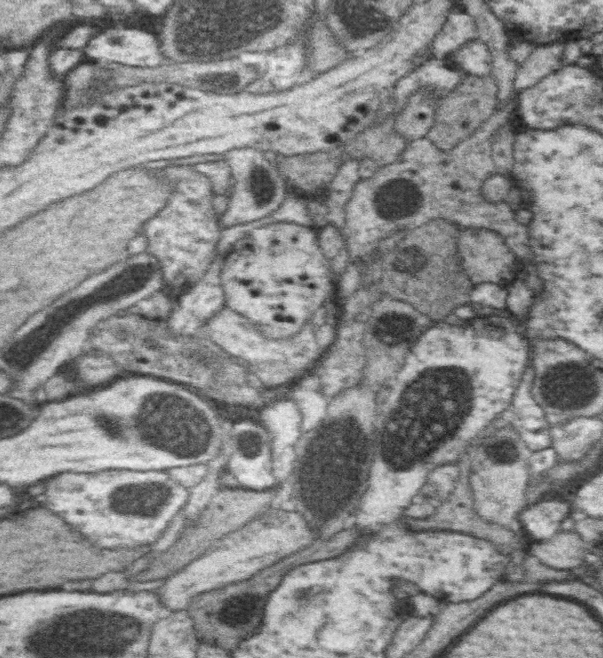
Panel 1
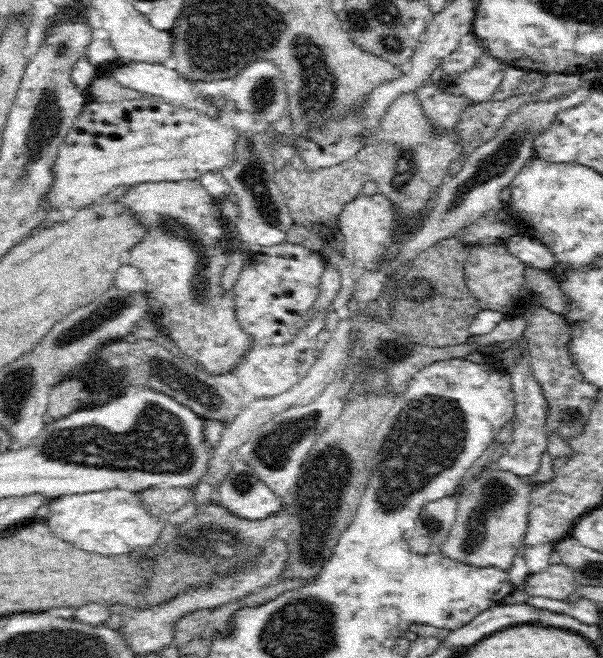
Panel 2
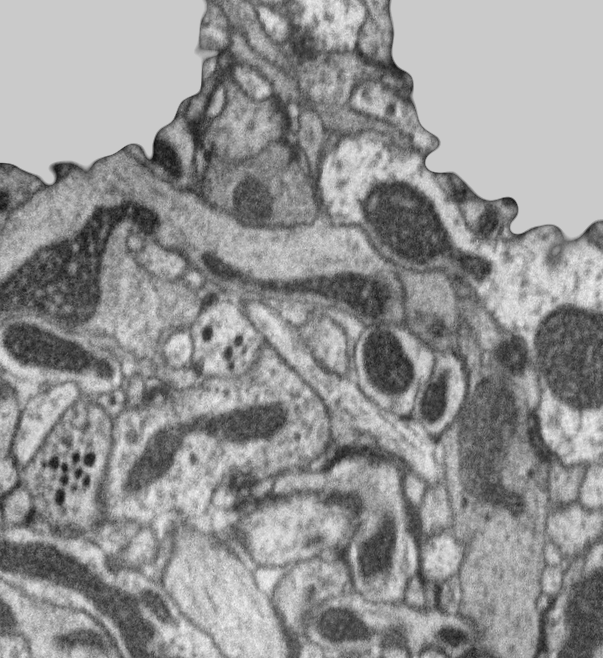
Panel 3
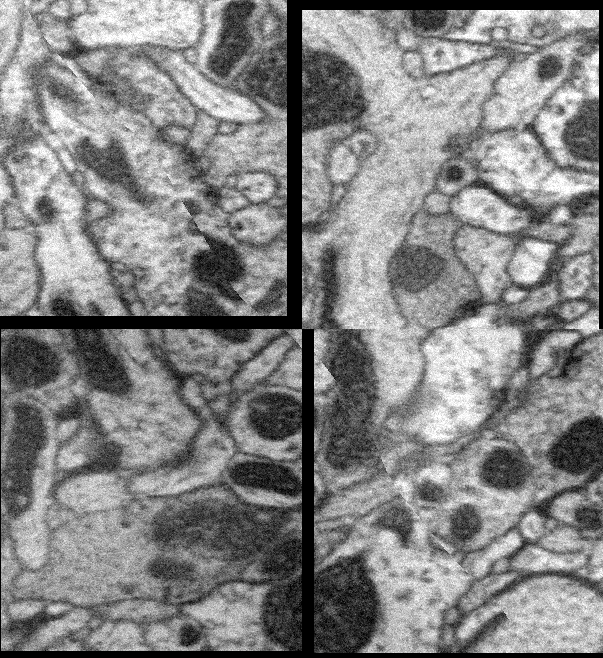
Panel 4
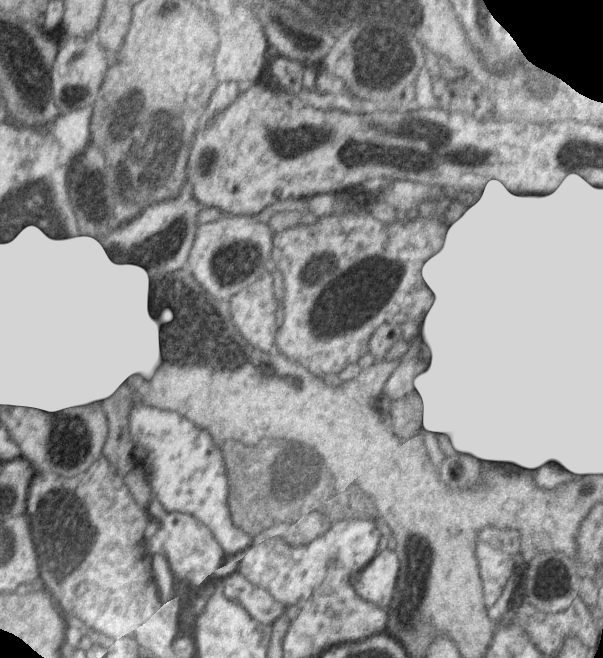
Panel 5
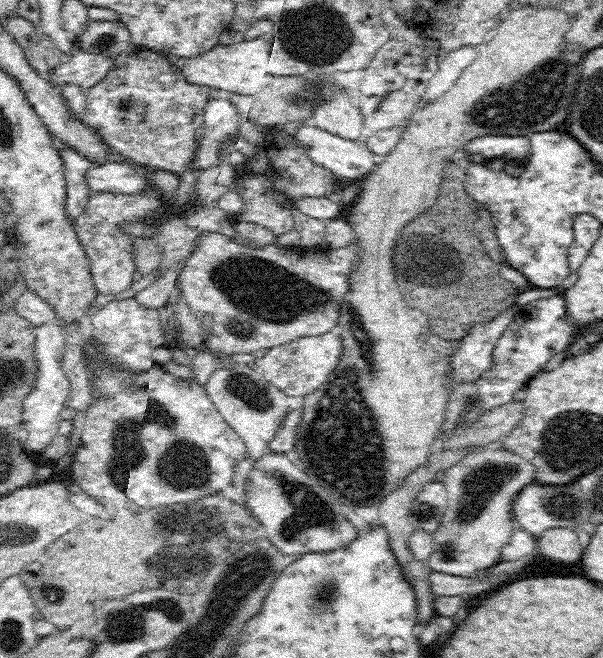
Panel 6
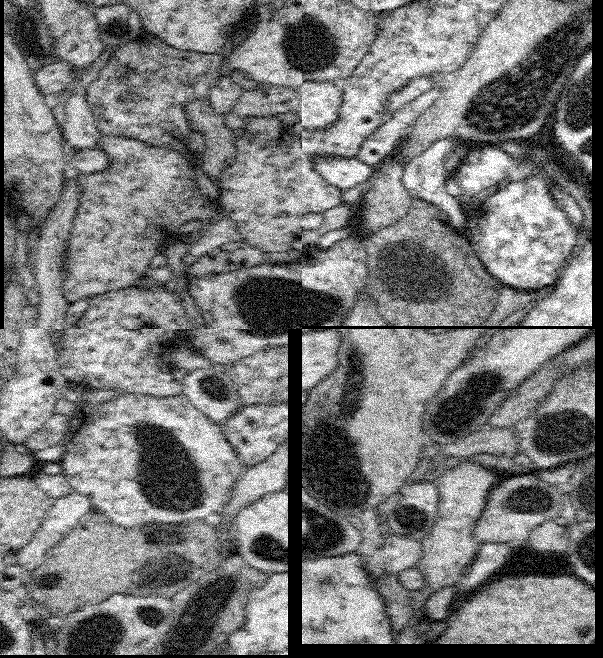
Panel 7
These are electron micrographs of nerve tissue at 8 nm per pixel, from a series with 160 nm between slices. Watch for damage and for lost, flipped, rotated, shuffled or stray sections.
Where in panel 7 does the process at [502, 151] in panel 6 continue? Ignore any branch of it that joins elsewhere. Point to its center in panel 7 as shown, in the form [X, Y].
[423, 176]

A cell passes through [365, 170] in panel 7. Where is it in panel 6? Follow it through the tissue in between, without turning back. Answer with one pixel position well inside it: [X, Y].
[350, 158]

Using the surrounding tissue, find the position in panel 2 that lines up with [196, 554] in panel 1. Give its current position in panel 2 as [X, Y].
[192, 576]

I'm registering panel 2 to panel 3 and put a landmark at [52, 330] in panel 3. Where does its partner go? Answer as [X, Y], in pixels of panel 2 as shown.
[278, 105]

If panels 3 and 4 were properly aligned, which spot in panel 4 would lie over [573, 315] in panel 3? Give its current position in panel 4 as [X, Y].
[366, 600]

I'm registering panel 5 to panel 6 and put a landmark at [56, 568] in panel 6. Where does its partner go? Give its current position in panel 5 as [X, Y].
[185, 21]

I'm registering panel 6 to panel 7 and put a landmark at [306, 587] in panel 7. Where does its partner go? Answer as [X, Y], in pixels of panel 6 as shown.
[318, 589]

